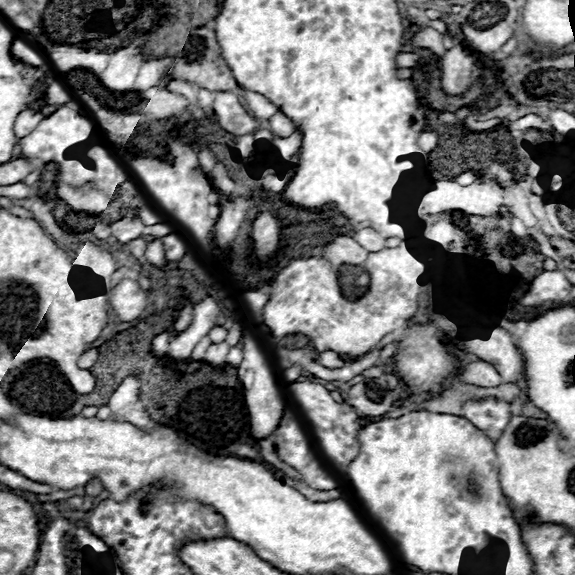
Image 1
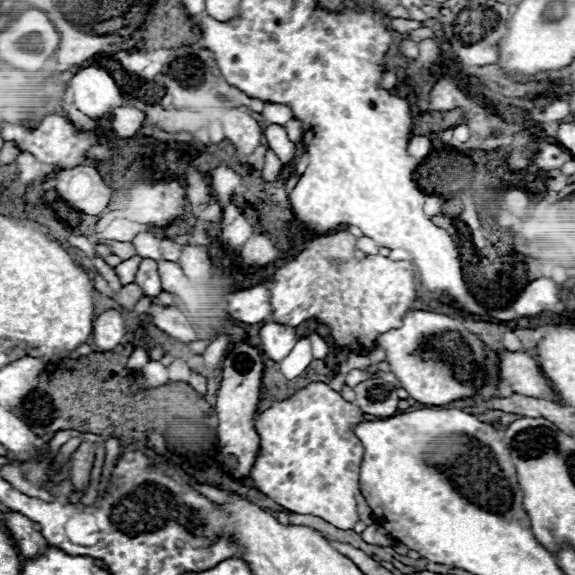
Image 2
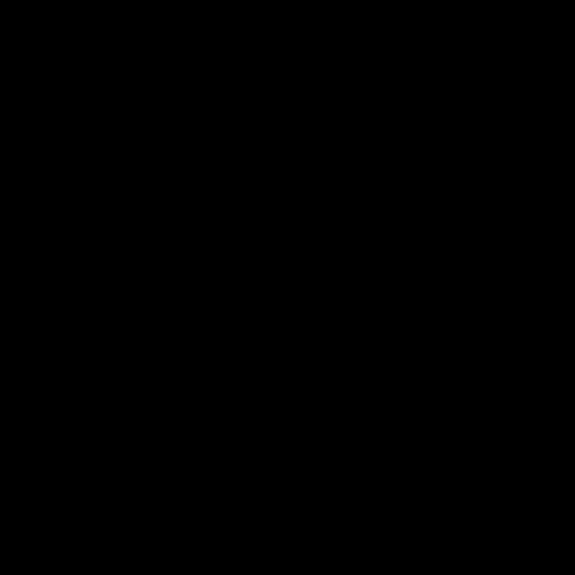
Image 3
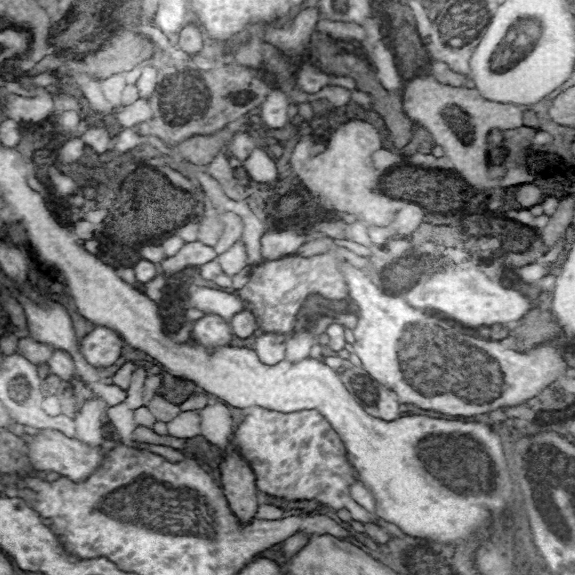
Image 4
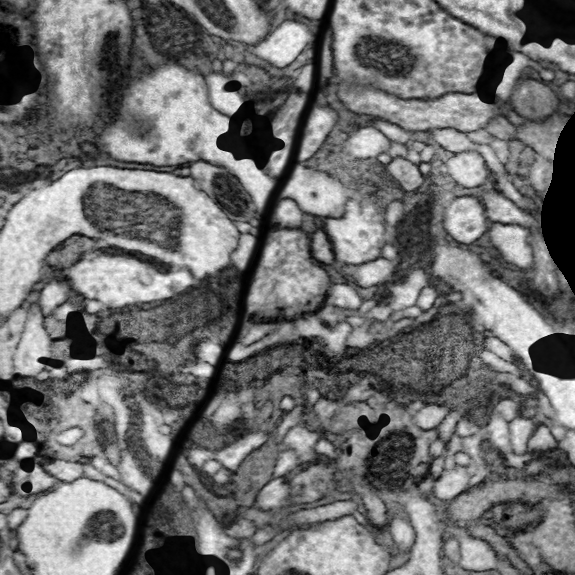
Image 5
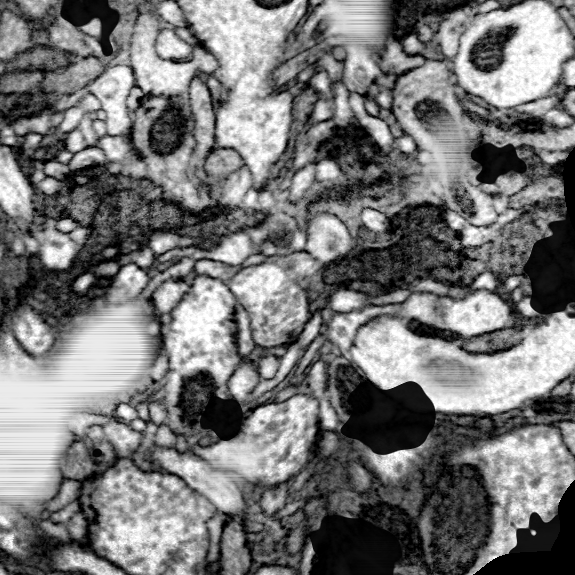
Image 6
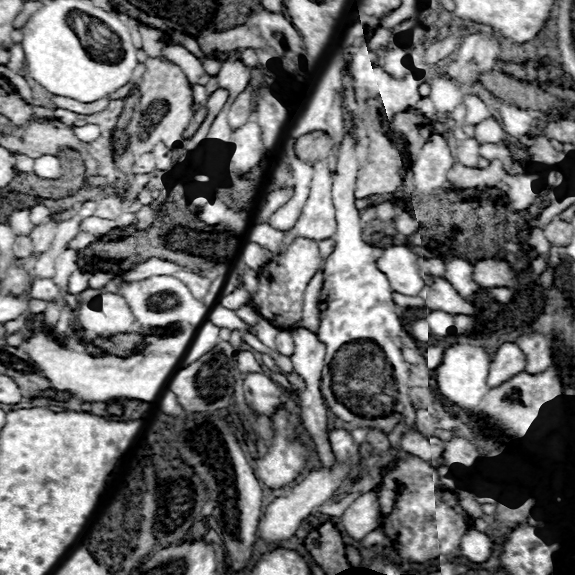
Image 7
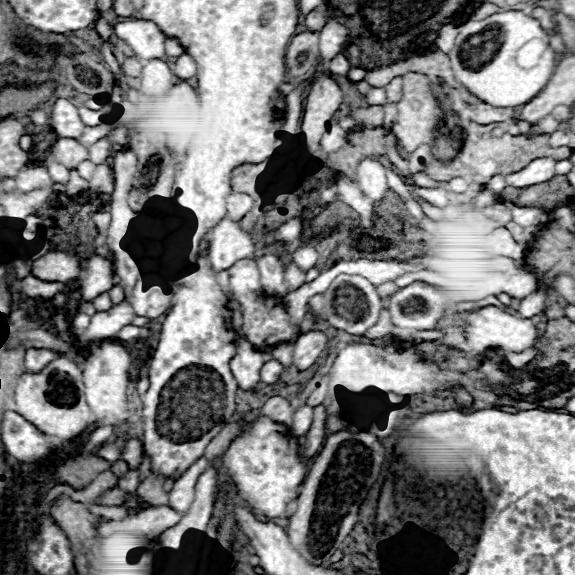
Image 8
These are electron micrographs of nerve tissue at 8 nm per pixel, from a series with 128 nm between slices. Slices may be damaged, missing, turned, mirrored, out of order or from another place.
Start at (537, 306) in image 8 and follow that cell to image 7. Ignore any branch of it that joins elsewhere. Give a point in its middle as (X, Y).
(44, 290)

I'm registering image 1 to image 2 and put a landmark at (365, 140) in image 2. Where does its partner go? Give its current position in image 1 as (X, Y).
(362, 135)

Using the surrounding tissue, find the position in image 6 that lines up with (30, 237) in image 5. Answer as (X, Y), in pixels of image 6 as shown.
(552, 348)

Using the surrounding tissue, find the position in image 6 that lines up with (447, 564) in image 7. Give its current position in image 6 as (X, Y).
(119, 556)

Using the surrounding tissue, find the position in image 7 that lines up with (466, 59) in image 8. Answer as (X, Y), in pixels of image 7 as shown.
(119, 53)

